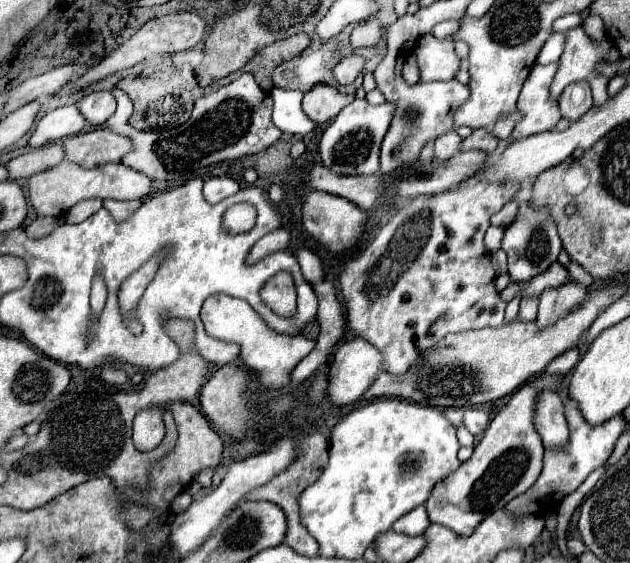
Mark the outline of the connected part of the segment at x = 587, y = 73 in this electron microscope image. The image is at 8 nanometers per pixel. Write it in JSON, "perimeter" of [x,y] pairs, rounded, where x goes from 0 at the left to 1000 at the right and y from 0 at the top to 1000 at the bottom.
{"perimeter":[[[924,46],[902,53],[898,85],[895,85],[895,96],[889,99],[889,110],[886,110],[889,117],[886,117],[886,128],[883,128],[883,135],[879,135],[876,156],[873,156],[873,174],[883,178],[902,149],[908,149],[908,146],[921,146],[921,142],[930,142],[930,146],[940,153],[943,185],[952,188],[956,181],[962,181],[962,178],[965,178],[965,163],[962,163],[965,139],[956,135],[946,121],[949,121],[949,114],[956,114],[956,110],[968,110],[968,107],[965,107],[965,96],[968,96],[971,82],[975,82],[975,78],[971,78],[965,67],[956,67],[952,75],[940,71],[940,67],[924,53]]]}

